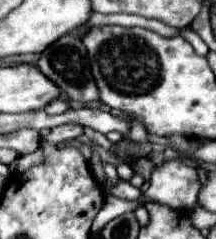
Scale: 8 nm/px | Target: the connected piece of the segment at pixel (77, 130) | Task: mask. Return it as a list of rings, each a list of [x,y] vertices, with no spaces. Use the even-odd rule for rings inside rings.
[[[62,124],[62,126],[52,128],[50,134],[42,138],[40,144],[42,144],[42,146],[44,146],[44,144],[58,146],[58,144],[62,144],[62,142],[68,142],[68,140],[78,138],[80,134],[82,134],[82,126],[78,126],[78,124]]]

